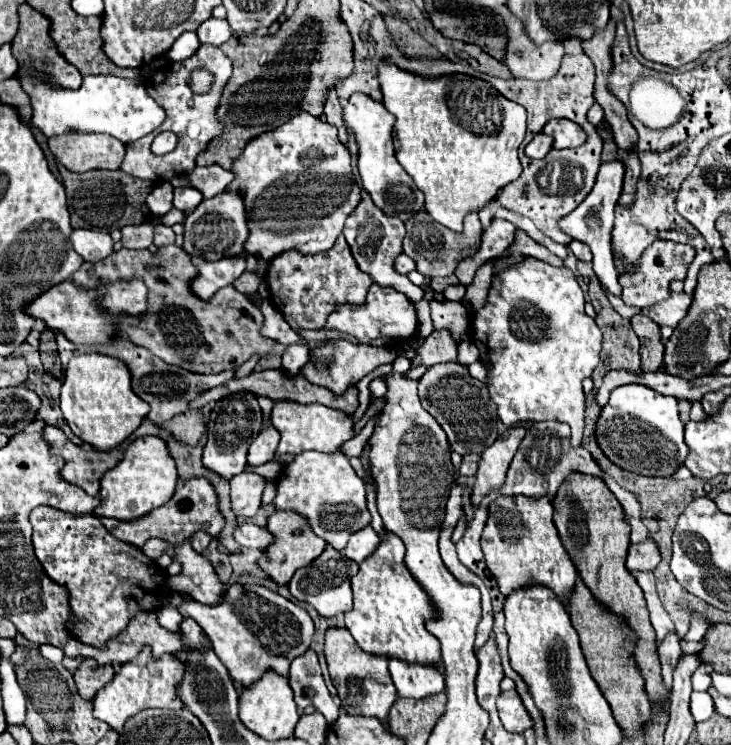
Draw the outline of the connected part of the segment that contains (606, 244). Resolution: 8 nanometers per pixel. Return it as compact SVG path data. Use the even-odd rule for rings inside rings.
M610 161L610 163L602 163L598 177L596 177L596 185L594 189L588 193L588 197L570 213L564 215L562 221L558 223L558 227L570 235L572 239L578 239L582 243L586 243L594 255L594 273L598 277L598 281L602 283L602 287L612 293L612 295L620 295L620 283L618 283L618 271L614 267L614 257L612 257L612 249L610 249L610 233L614 227L614 209L622 191L622 177L624 177L624 165L622 161Z

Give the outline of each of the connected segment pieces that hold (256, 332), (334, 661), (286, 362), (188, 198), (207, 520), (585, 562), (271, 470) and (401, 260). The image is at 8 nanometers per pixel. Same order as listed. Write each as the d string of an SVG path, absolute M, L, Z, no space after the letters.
M160 247L156 253L148 249L120 249L98 263L82 263L72 281L78 289L104 289L112 281L122 281L132 275L140 275L148 285L148 313L144 317L124 317L124 337L132 343L150 349L168 365L178 365L194 373L220 373L224 369L236 369L250 359L252 353L268 353L274 341L260 335L262 313L238 293L232 285L220 289L212 301L200 301L192 293L192 277L196 267L190 255L176 247Z
M330 627L326 631L324 655L330 677L342 699L340 705L352 715L378 717L382 723L386 723L388 709L396 701L396 687L392 685L392 677L388 677L388 657L372 657L372 653L364 653L344 627Z
M304 343L288 345L284 355L282 355L282 369L288 371L290 375L296 375L302 369L304 361L308 361L308 349L310 347L304 345Z
M194 187L174 189L174 207L176 207L176 209L180 209L180 211L186 211L186 213L194 211L194 209L200 205L200 201L202 201L202 199L204 199L204 197L202 197L202 193L200 193L200 191L196 191Z
M194 477L184 481L184 485L176 487L172 499L162 505L160 509L152 509L152 513L148 513L148 517L142 517L140 521L124 521L124 523L116 523L112 519L100 517L102 521L106 521L106 529L120 541L124 543L132 543L136 547L142 547L146 543L148 537L162 537L174 545L186 541L190 535L194 535L196 531L204 531L210 537L218 537L218 533L224 529L226 519L220 513L218 507L218 495L214 485L206 479L206 477Z
M572 473L560 485L554 505L554 525L560 533L560 539L570 553L582 581L588 585L592 595L604 603L610 611L620 613L626 617L628 625L638 633L638 645L634 651L634 659L642 669L646 679L646 691L650 701L660 701L666 697L666 689L660 679L660 661L656 655L656 641L654 641L654 627L650 625L646 601L642 589L638 587L632 573L628 573L624 561L628 555L630 545L630 525L624 519L624 507L616 499L616 495L608 489L600 477L588 477L582 473Z
M273 460L256 467L251 467L247 465L245 470L247 472L257 473L265 479L276 479L279 477L280 472L282 474L283 466L277 461Z
M400 255L400 257L396 257L396 261L394 261L394 269L400 273L400 275L408 275L410 271L416 271L416 263L408 257L408 255Z

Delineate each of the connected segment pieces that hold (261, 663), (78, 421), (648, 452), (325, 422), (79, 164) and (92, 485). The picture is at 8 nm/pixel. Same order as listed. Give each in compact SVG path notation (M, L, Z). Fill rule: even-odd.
M226 585L222 599L216 605L204 605L182 593L172 593L172 597L166 601L166 607L178 609L182 617L194 619L204 633L208 633L214 653L228 667L230 677L240 681L244 687L258 681L268 669L286 675L292 659L308 651L314 635L314 621L308 611L296 601L282 597L264 585Z
M102 353L72 357L64 373L60 407L74 435L100 451L108 451L120 445L132 431L140 427L142 419L150 411L150 405L132 393L132 375L128 373L128 365Z
M624 385L612 391L596 427L598 445L618 467L652 477L672 477L688 457L678 399L660 395L644 385Z
M276 401L274 409L270 413L272 425L280 431L282 439L276 449L278 455L282 453L304 453L304 451L324 451L324 453L334 453L340 449L340 445L348 439L352 439L352 417L346 415L344 411L320 405L320 403L308 403L308 405L296 405L294 401Z
M68 133L48 139L52 155L70 171L84 173L90 169L118 169L126 145L101 133Z
M52 425L44 427L44 441L48 441L52 455L64 457L60 477L68 483L82 487L88 495L98 495L100 477L106 469L118 463L118 459L110 453L100 453L96 449L82 449L74 445L62 429Z

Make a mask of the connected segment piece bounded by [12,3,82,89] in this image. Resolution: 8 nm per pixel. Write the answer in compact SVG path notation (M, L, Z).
M28 3L20 5L18 15L20 15L20 27L12 41L12 55L18 59L20 71L30 73L30 69L42 69L54 77L56 85L66 89L78 89L82 83L82 75L74 65L68 65L68 61L64 61L60 53L56 53L56 45L52 45L52 35L48 33L48 17L36 13L36 9L32 9Z

